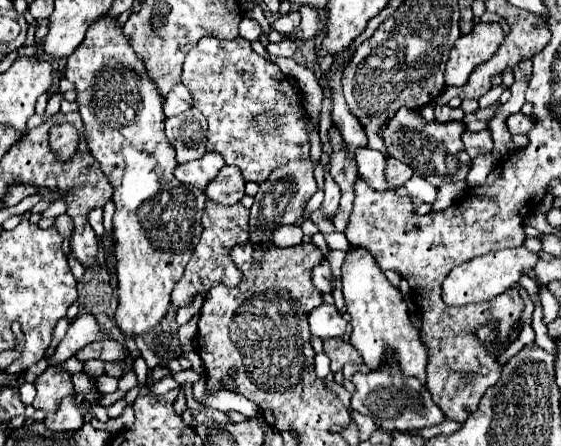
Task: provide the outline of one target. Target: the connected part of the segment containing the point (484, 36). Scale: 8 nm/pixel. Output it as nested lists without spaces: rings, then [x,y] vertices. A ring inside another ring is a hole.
[[[477,23],[471,33],[461,35],[445,65],[445,83],[461,87],[465,85],[469,73],[491,59],[505,39],[505,31],[499,23]]]

